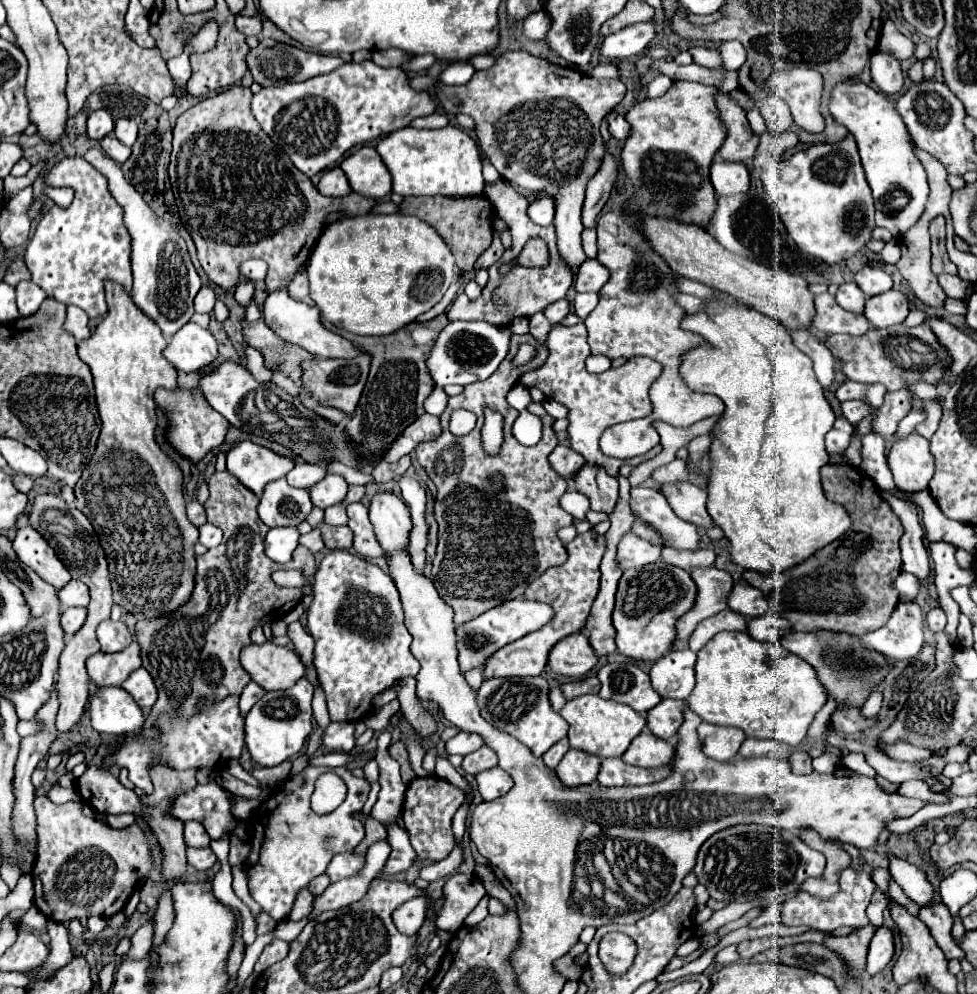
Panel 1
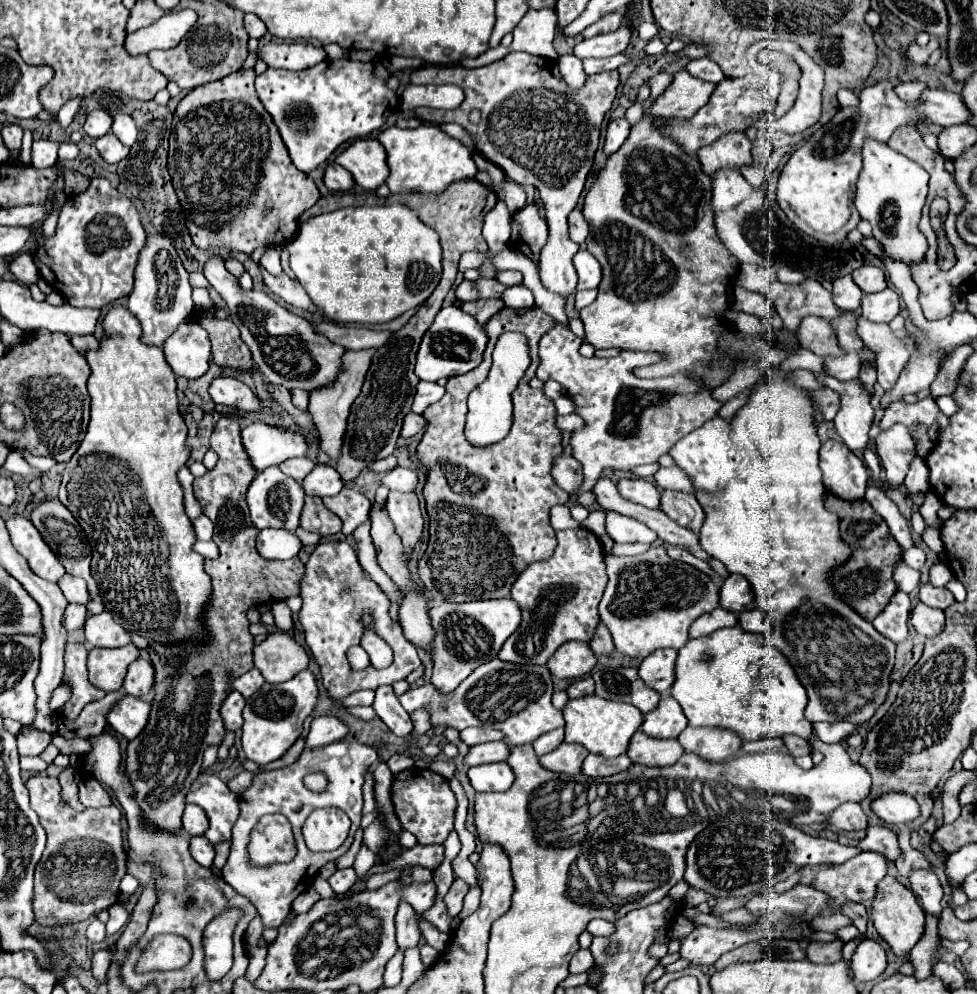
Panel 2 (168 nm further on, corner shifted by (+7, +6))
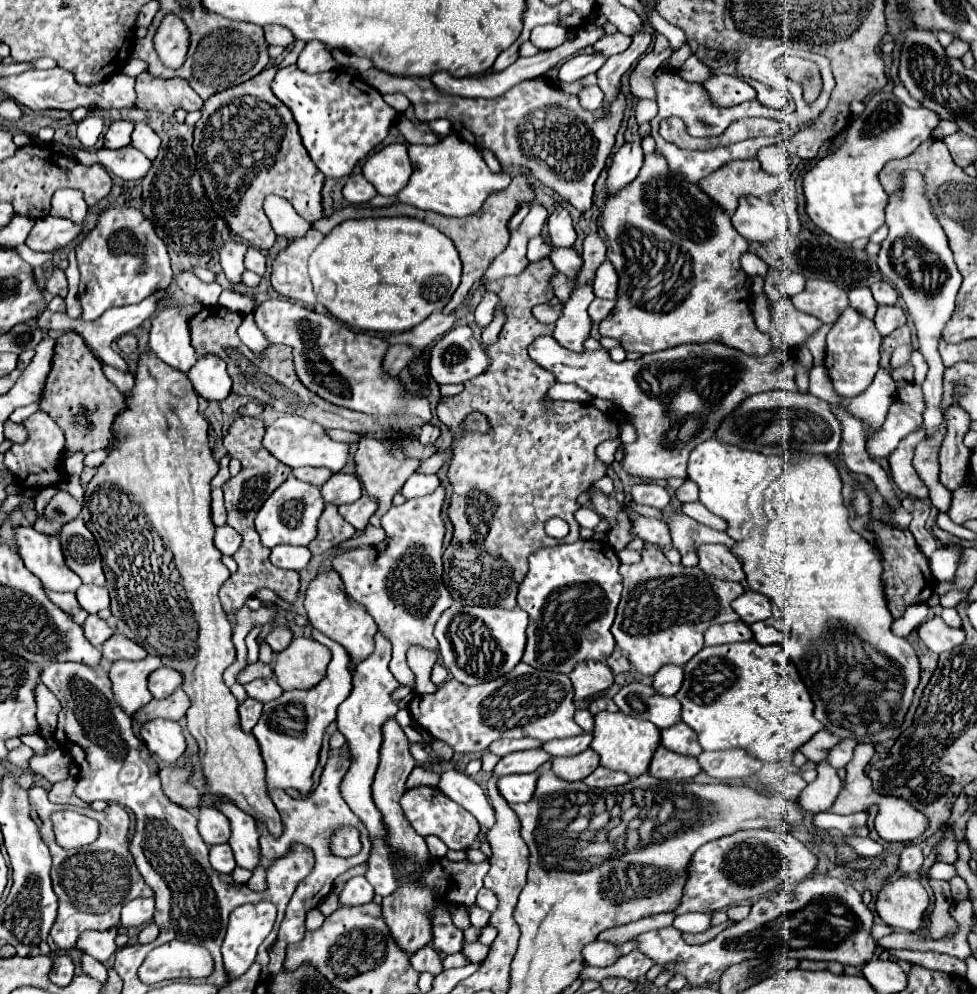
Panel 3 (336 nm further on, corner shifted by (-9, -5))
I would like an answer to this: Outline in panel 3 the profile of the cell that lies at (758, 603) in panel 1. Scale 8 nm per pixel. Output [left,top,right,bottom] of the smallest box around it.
[732,591,772,625]

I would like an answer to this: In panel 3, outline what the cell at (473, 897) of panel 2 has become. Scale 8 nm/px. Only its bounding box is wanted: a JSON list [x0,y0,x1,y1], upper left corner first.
[470,905,490,929]

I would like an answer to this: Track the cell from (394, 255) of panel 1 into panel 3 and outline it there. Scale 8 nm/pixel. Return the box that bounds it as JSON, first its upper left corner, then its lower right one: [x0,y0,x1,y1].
[308,217,462,333]

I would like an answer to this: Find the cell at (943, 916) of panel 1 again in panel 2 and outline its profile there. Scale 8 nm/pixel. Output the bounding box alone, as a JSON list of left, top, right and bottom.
[910,916,940,978]

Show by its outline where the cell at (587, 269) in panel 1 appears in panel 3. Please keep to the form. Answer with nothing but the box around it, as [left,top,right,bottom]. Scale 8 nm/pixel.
[594,261,618,299]

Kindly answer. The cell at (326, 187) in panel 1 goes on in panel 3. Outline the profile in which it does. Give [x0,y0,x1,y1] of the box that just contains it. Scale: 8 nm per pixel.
[342,175,376,203]

